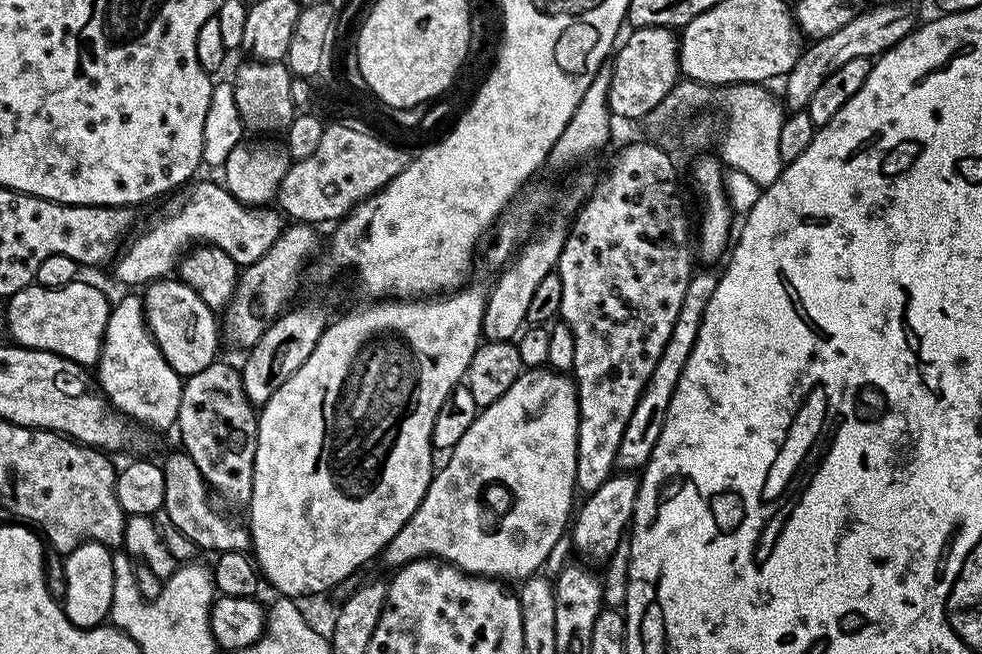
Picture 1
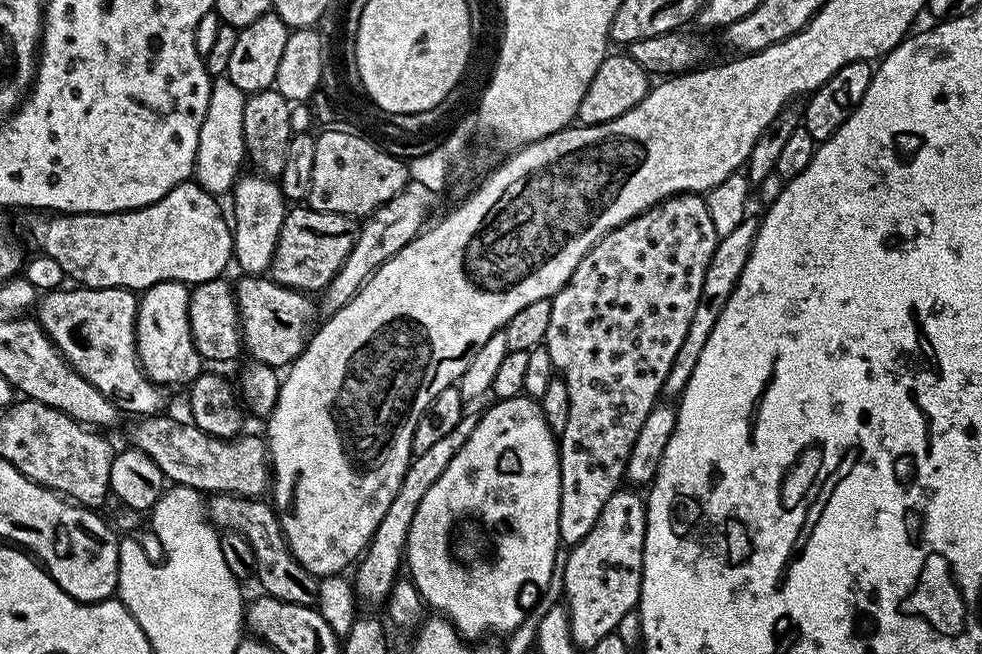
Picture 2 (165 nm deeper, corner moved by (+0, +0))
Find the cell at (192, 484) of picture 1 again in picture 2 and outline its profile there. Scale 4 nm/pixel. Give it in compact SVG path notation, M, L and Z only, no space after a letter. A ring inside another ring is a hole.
M216 494L207 501L206 515L217 529L236 532L250 544L256 559L254 576L255 579L260 579L260 584L264 587L261 589L267 595L282 602L315 605L320 580L310 575L302 566L302 562L294 558L284 537L280 517L267 499Z

